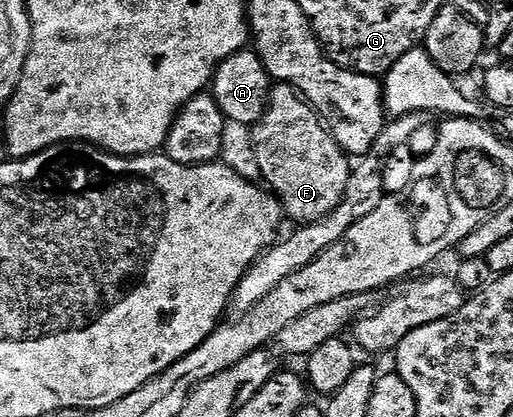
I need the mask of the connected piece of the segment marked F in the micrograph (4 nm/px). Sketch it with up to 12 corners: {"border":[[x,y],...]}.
{"border":[[274,85],[251,131],[288,221],[315,222],[351,162],[295,87]]}

